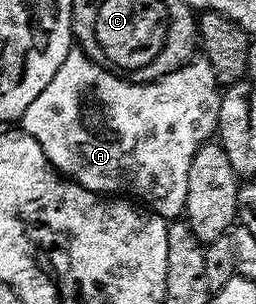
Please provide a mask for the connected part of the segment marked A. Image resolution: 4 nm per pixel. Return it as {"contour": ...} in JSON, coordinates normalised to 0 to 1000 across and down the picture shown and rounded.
{"contour":[[[313,161],[273,168],[266,188],[246,201],[246,214],[230,214],[230,240],[215,240],[215,253],[199,253],[184,293],[168,293],[168,306],[152,306],[152,319],[137,319],[137,332],[121,332],[121,345],[105,345],[105,359],[86,372],[74,395],[78,414],[121,451],[137,451],[137,464],[152,464],[152,477],[168,490],[176,513],[195,523],[207,546],[242,576],[281,589],[285,599],[309,609],[324,609],[344,628],[453,635],[473,648],[504,645],[523,658],[547,661],[555,671],[578,674],[613,707],[637,711],[648,727],[703,724],[723,701],[730,609],[738,605],[738,572],[746,569],[754,520],[770,513],[770,497],[785,480],[836,454],[848,401],[855,398],[855,345],[863,342],[867,289],[848,270],[840,240],[805,194],[793,188],[758,188],[734,207],[719,207],[707,220],[691,220],[668,240],[652,240],[637,253],[598,263],[590,273],[555,273],[547,266],[500,273],[488,263],[500,257],[457,257],[473,263],[441,257],[457,253],[449,253],[445,237],[422,217],[363,204]]]}

